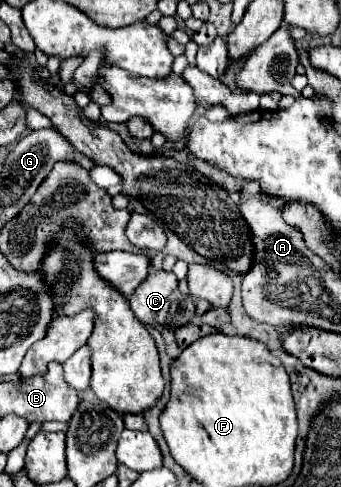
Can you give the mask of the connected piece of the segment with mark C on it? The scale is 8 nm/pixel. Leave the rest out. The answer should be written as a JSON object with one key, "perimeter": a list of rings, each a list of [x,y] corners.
{"perimeter":[[[151,272],[143,284],[139,284],[139,288],[133,292],[133,296],[129,298],[129,306],[133,310],[133,314],[149,326],[155,326],[159,330],[177,330],[179,326],[185,326],[191,322],[191,318],[195,316],[195,298],[193,296],[183,296],[177,288],[177,278],[173,272]]]}

